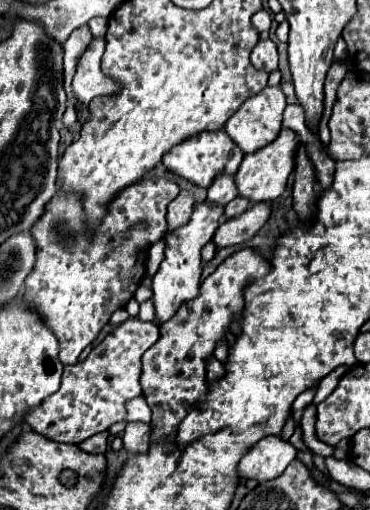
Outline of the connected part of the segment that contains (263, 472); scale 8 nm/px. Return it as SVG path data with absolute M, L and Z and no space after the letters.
M267 436L259 440L239 462L243 478L253 478L259 484L269 482L283 474L283 470L297 458L295 448L279 436Z

